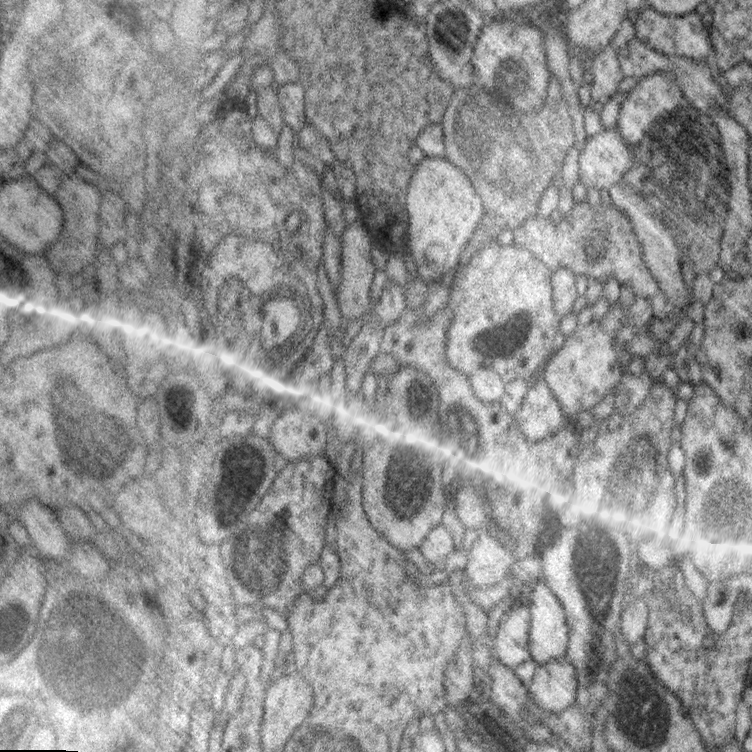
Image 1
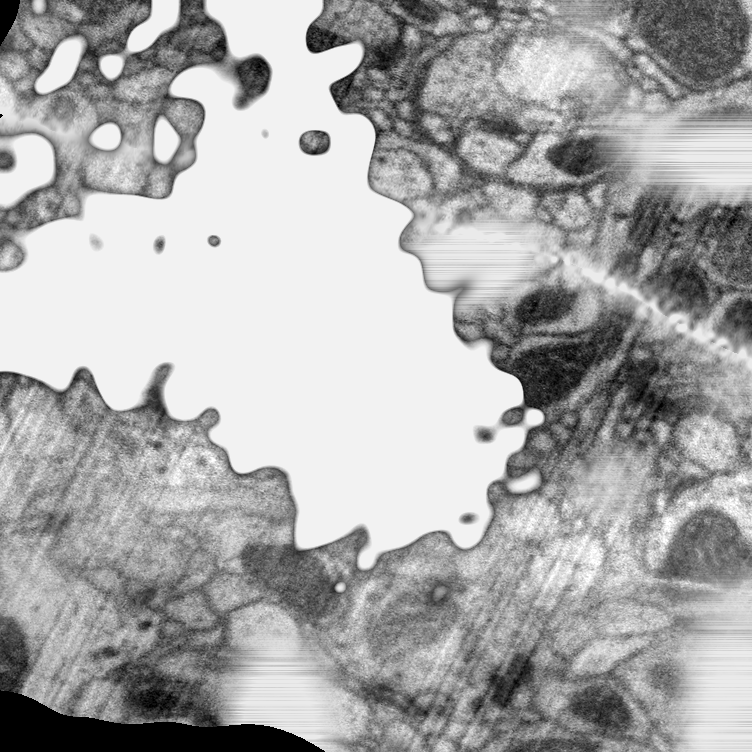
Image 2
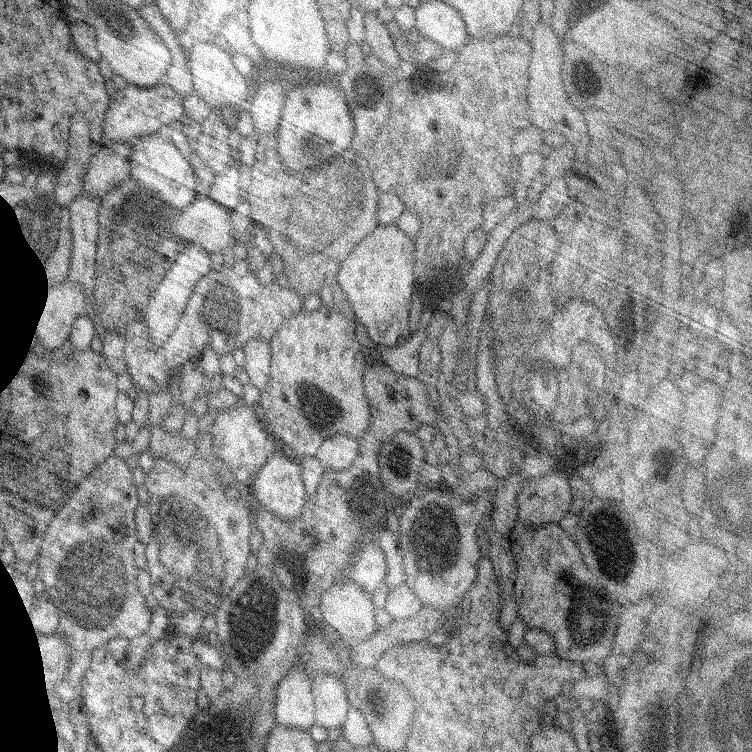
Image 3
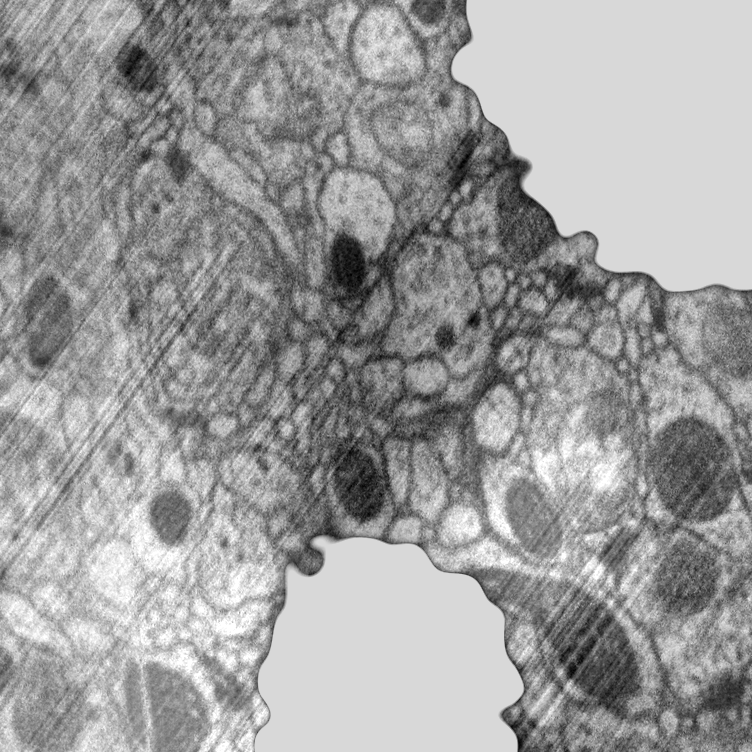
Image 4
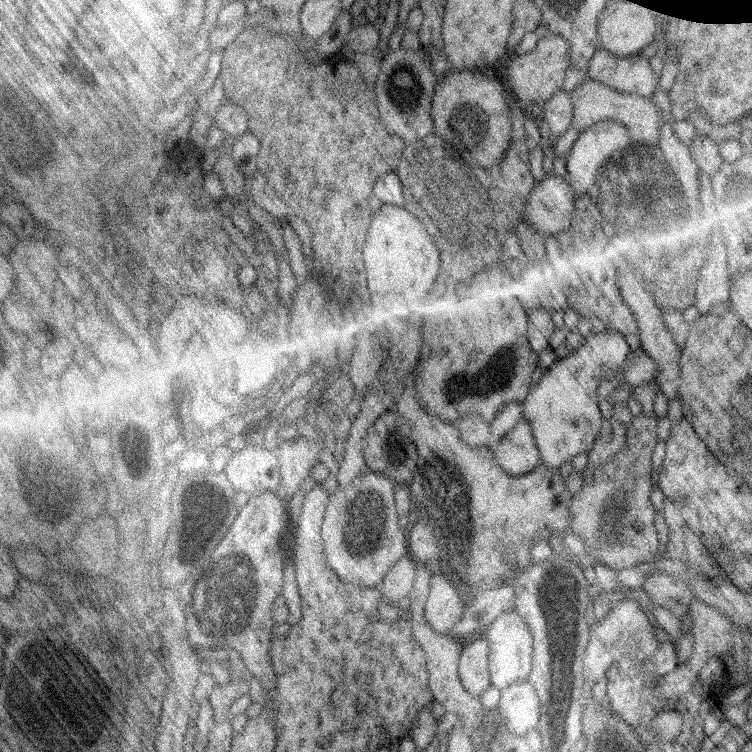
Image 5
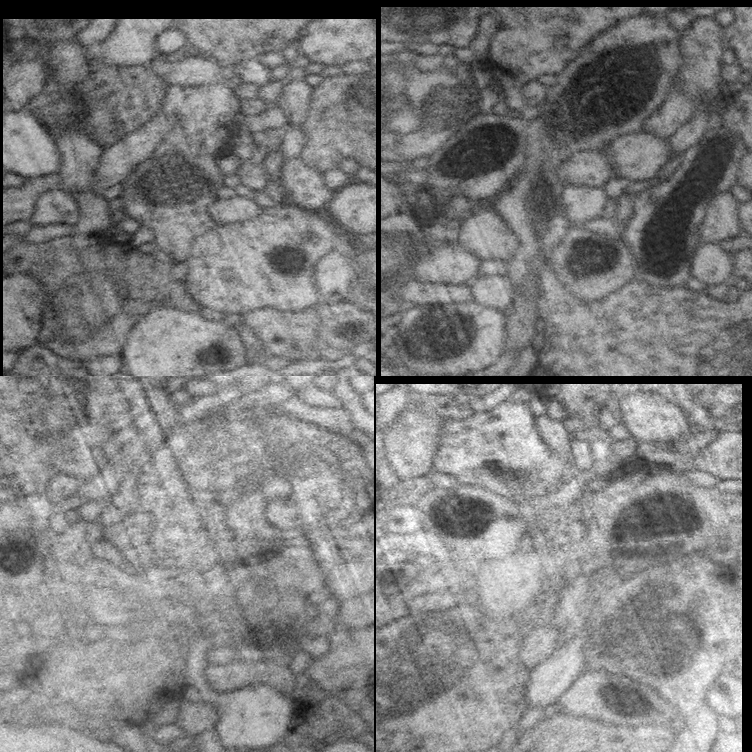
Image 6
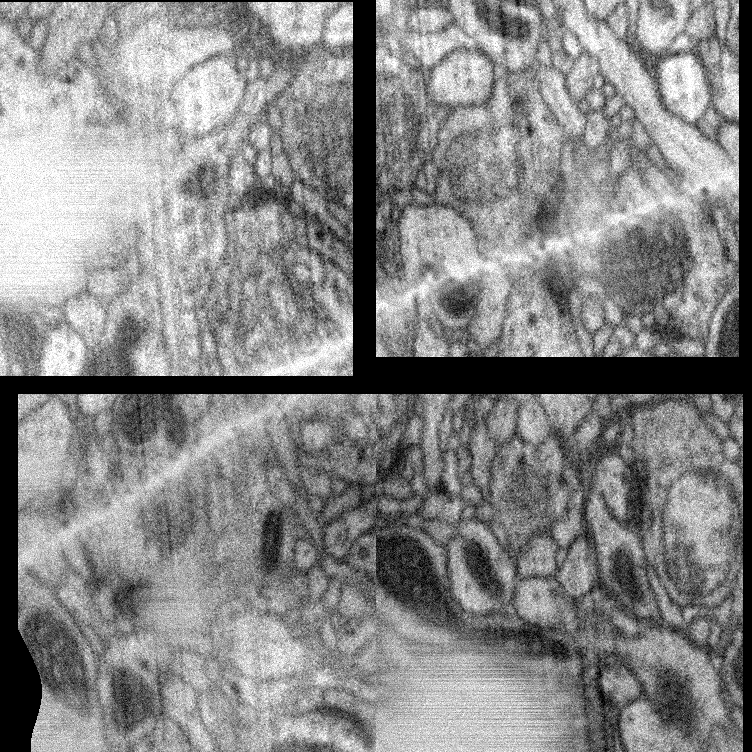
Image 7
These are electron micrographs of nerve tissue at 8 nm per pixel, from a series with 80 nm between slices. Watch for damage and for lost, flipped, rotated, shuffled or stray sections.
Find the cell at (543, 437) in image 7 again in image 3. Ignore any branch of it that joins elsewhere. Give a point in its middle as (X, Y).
(334, 454)

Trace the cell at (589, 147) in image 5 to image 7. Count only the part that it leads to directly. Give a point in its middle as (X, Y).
(683, 77)

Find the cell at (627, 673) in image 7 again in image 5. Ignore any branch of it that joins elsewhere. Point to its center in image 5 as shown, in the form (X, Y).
(474, 672)

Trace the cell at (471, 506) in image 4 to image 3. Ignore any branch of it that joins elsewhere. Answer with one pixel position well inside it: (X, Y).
(346, 611)

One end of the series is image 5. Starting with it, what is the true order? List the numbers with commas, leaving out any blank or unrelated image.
5, 1, 3, 6, 4, 2, 7

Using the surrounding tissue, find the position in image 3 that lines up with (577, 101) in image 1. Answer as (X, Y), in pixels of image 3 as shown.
(244, 171)

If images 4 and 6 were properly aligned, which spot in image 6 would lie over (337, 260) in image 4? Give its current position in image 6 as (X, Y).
(212, 365)

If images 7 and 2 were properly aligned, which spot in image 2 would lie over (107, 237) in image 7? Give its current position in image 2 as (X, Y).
(158, 551)

